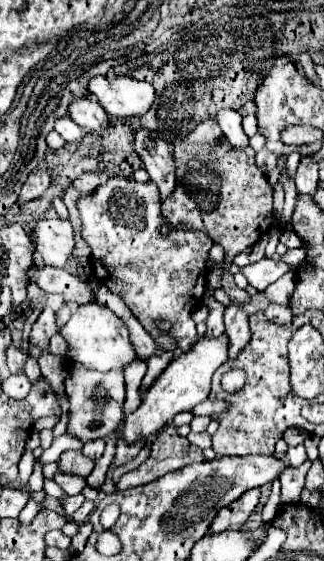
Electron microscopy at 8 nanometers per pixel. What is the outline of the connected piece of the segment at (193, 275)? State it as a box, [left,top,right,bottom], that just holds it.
[78,177,214,351]

